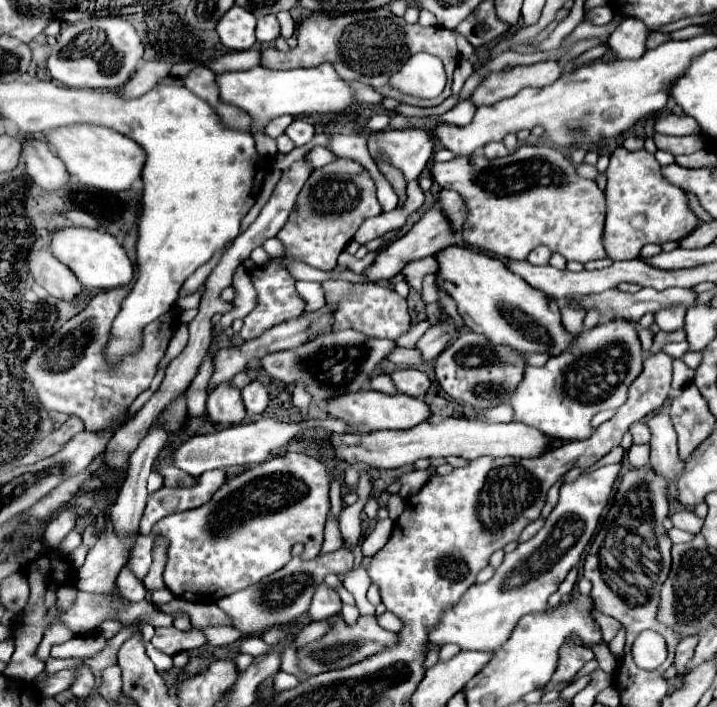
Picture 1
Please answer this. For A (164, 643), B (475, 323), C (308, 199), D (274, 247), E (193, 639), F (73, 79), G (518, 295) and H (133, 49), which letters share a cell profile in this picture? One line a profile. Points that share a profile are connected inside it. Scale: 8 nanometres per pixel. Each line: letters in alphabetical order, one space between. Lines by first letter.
A E
B G
C
D
F H

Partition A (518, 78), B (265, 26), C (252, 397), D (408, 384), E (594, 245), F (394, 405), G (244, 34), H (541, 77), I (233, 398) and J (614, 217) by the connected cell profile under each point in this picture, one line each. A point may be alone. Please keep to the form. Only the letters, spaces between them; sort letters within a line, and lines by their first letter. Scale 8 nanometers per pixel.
A H
B
C
D
E
F
G
I
J

